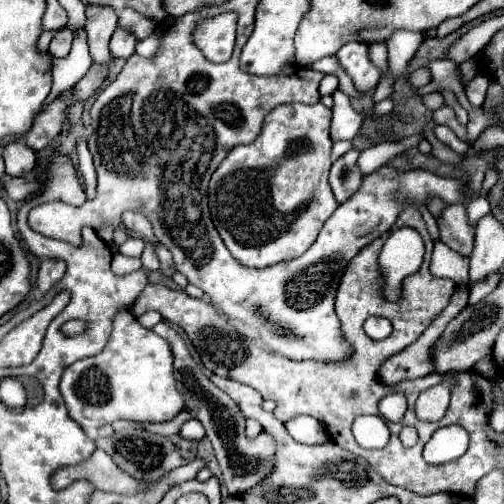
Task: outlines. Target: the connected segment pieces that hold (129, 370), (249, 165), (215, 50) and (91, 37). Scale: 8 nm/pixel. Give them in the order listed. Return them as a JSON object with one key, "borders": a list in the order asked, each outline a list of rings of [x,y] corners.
{"borders":[[[[122,309],[113,318],[109,342],[97,356],[65,368],[61,396],[69,416],[83,430],[101,428],[115,420],[169,422],[185,406],[173,378],[173,350],[167,340],[143,328],[129,309]]],[[[281,104],[265,116],[263,130],[251,144],[239,144],[213,172],[209,210],[213,224],[235,260],[249,268],[301,256],[317,238],[325,220],[337,210],[329,188],[331,108],[317,104]]],[[[223,12],[213,18],[199,20],[193,30],[193,44],[211,62],[227,62],[235,46],[235,14]]],[[[95,4],[87,6],[87,44],[91,48],[91,58],[95,62],[109,62],[109,40],[113,30],[117,28],[117,12],[113,8],[101,8]]]]}

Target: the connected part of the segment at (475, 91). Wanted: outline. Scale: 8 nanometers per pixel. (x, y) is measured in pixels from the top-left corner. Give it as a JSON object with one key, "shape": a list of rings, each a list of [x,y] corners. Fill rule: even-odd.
{"shape":[[[479,72],[465,88],[465,94],[471,102],[473,108],[481,108],[483,102],[485,102],[485,92],[487,92],[487,86],[489,86],[489,76],[485,72]]]}

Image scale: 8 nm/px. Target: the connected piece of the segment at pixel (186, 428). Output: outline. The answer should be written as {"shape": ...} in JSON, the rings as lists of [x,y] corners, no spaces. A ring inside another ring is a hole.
{"shape":[[[189,420],[181,428],[181,436],[185,436],[187,440],[201,440],[205,436],[205,430],[197,420]]]}

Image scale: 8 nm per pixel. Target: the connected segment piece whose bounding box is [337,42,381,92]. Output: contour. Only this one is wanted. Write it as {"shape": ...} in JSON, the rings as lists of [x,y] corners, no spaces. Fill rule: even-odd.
{"shape":[[[349,42],[337,52],[337,56],[339,56],[341,66],[347,70],[347,74],[355,82],[357,90],[365,92],[365,90],[371,90],[371,88],[377,86],[381,72],[369,62],[365,44]]]}

